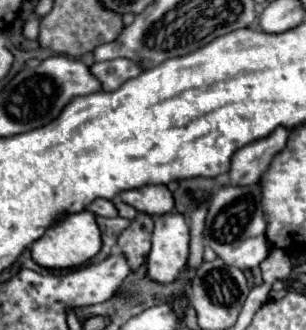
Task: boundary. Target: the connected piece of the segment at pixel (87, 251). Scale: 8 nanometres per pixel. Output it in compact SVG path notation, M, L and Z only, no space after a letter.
M78 212L78 214L68 214L60 224L52 226L38 242L32 244L32 260L48 270L66 270L66 268L76 268L88 260L92 260L102 248L102 236L100 228L96 224L94 214L90 212Z

